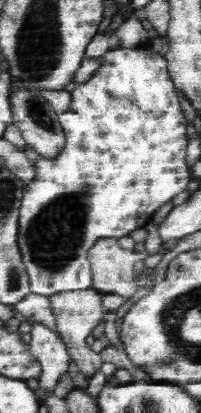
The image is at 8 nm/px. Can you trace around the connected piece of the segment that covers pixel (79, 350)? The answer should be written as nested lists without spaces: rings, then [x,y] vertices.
[[[87,289],[67,292],[66,294],[53,293],[50,295],[48,298],[51,303],[53,315],[55,315],[55,320],[57,321],[57,330],[59,330],[61,338],[65,341],[66,349],[69,351],[71,360],[75,360],[79,371],[81,371],[87,380],[89,380],[97,370],[100,370],[103,362],[112,362],[116,368],[124,368],[129,371],[134,382],[154,383],[151,376],[143,370],[143,368],[138,368],[123,350],[113,352],[113,348],[107,348],[107,352],[97,352],[93,351],[93,349],[87,345],[87,336],[102,322],[104,313],[102,310],[101,292],[95,291],[94,289]]]

